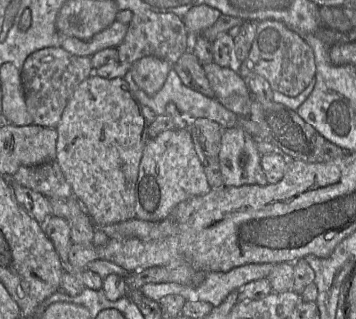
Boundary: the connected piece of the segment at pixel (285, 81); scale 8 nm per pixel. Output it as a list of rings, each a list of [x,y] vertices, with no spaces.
[[[262,20],[257,23],[248,56],[242,62],[235,63],[235,66],[244,79],[252,75],[262,76],[273,91],[289,97],[299,95],[315,77],[315,58],[312,48],[296,32],[277,20]]]

